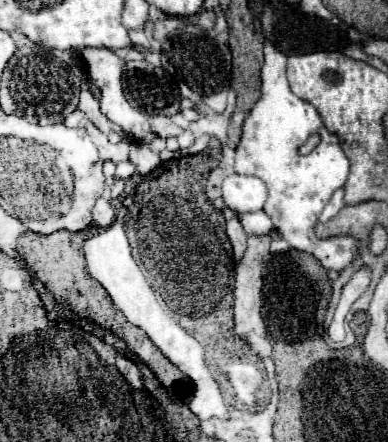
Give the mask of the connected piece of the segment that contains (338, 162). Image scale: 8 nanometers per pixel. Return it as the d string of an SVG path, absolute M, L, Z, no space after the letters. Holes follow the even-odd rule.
M264 41L264 65L262 65L262 97L252 107L242 127L242 139L236 147L236 173L256 175L268 187L268 201L264 205L266 215L274 221L274 229L298 251L314 255L322 267L342 271L356 253L356 239L334 237L318 239L314 225L332 197L332 193L346 183L350 163L340 149L338 137L328 133L318 111L296 97L286 81L286 55L280 53L274 43ZM310 133L320 133L320 143L308 155L300 153Z

